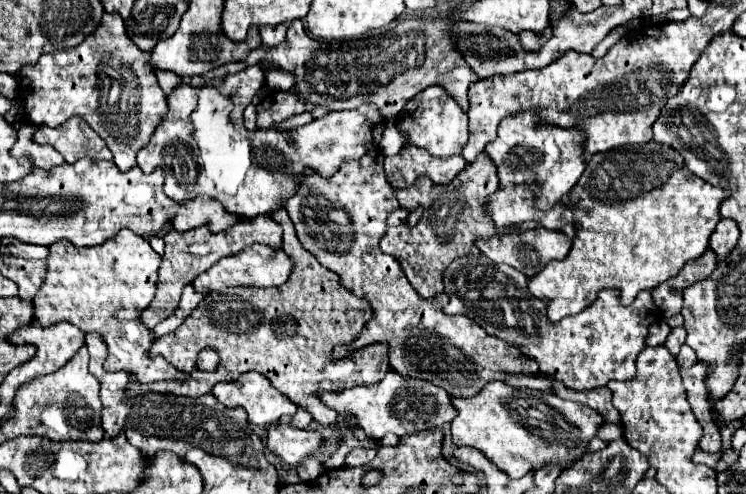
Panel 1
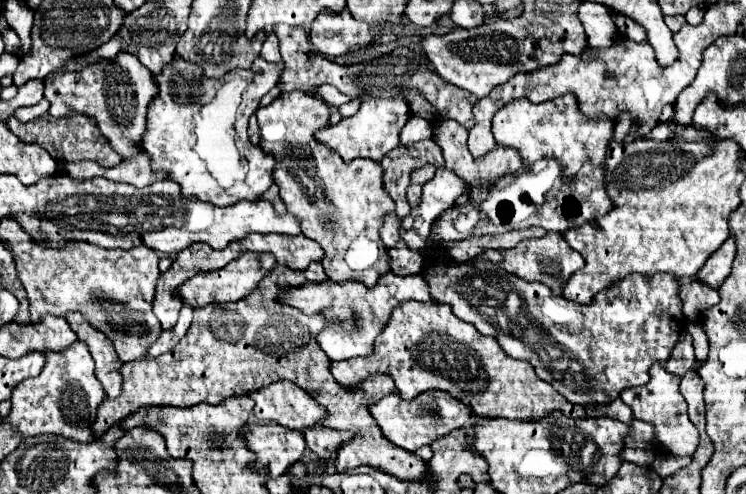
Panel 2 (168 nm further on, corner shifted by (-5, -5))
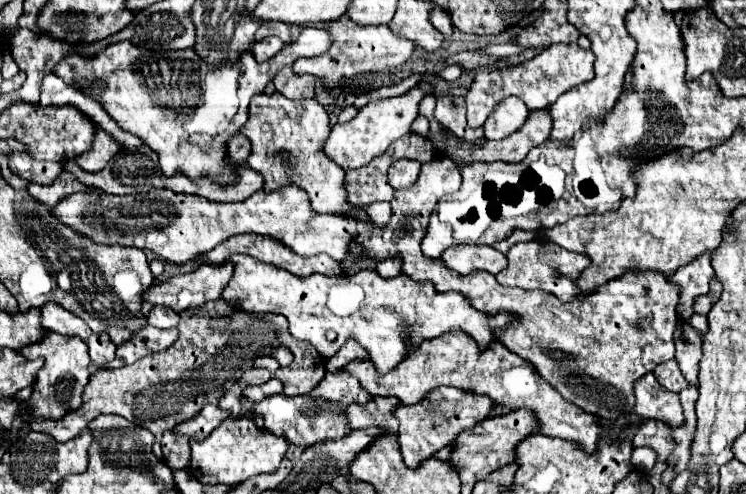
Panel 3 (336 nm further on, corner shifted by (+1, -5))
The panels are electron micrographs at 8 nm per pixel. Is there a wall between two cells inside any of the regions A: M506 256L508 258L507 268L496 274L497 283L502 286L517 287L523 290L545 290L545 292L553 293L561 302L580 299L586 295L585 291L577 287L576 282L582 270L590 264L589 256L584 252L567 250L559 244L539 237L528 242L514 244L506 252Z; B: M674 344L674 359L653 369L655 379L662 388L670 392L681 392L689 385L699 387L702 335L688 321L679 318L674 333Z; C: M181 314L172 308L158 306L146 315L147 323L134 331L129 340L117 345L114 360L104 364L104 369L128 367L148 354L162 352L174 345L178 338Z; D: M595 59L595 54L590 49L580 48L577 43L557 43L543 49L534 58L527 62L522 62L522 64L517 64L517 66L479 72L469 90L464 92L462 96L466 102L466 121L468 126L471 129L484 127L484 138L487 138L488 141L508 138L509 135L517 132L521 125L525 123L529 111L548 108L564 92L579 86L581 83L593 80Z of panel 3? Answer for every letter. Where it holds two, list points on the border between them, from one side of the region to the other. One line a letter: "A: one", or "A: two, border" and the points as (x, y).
A: one
B: two, border (674, 358), (682, 376), (690, 384)
C: two, border (147, 323), (160, 328), (177, 327)
D: two, border (529, 110), (515, 95), (508, 95), (487, 117), (483, 123), (484, 126)

